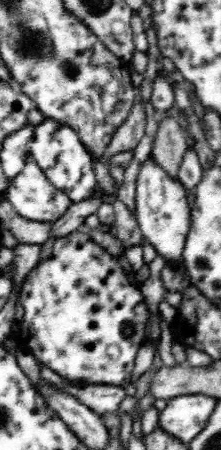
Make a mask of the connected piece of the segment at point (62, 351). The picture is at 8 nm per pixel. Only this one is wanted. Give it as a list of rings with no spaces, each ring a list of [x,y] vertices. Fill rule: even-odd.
[[[81,229],[74,230],[67,236],[54,240],[52,255],[50,258],[35,266],[34,269],[27,274],[21,286],[20,301],[22,303],[22,307],[24,307],[24,315],[17,325],[18,328],[16,331],[21,348],[27,350],[30,354],[34,354],[34,357],[36,357],[39,363],[46,364],[46,367],[52,368],[61,376],[71,380],[84,379],[92,384],[111,383],[112,385],[119,385],[124,388],[128,387],[128,384],[132,383],[130,381],[130,373],[132,373],[132,369],[134,369],[134,357],[136,357],[136,353],[138,353],[140,345],[148,340],[146,327],[148,325],[150,315],[148,306],[144,300],[145,298],[140,290],[142,281],[138,281],[136,278],[135,281],[130,281],[130,277],[128,275],[128,272],[121,267],[119,257],[114,256],[114,253],[108,253],[108,250],[103,248],[102,245],[96,244],[87,231],[83,231]],[[124,323],[132,323],[132,325],[134,325],[134,333],[132,333],[130,337],[124,337],[124,335],[122,335],[122,325],[124,325]]]

